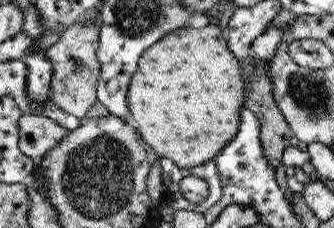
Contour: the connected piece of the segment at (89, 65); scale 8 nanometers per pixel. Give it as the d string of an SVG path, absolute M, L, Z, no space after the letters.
M101 16L96 22L82 26L72 24L64 29L59 40L48 47L45 52L50 63L52 63L52 78L50 82L50 98L64 109L64 112L72 113L75 117L84 119L88 110L96 102L96 82L99 82L100 60L98 57L99 31L102 30L103 20Z

